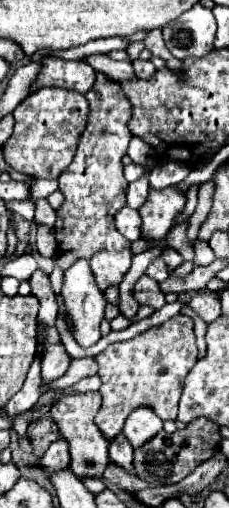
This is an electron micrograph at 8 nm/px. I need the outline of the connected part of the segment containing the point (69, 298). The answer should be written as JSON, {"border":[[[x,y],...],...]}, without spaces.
{"border":[[[78,260],[74,262],[74,266],[70,266],[70,270],[64,272],[64,280],[62,280],[62,292],[60,292],[64,306],[66,306],[66,314],[60,312],[60,318],[64,322],[72,322],[72,326],[68,328],[72,332],[72,336],[76,338],[76,342],[80,346],[92,346],[100,340],[100,322],[104,320],[104,306],[106,306],[106,298],[104,294],[98,290],[98,284],[94,282],[90,264],[86,260]]]}

